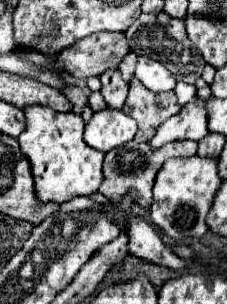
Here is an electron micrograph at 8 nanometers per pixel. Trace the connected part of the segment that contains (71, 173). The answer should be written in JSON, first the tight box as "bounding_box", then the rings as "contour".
{"bounding_box":[18,106,104,202],"contour":[[[26,106],[26,128],[18,136],[22,152],[32,164],[36,194],[42,202],[68,202],[76,196],[88,196],[102,184],[104,152],[90,148],[84,138],[84,120],[74,112],[56,112],[48,106]]]}

